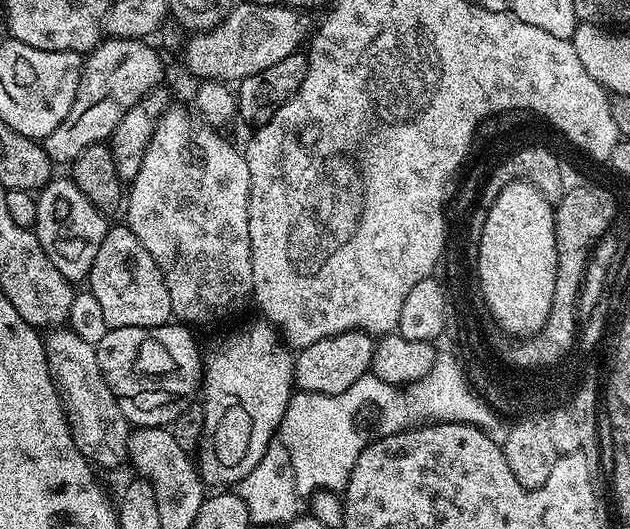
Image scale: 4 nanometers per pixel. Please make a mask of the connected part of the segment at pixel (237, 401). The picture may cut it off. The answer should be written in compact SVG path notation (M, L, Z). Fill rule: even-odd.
M179 322L157 328L126 326L115 329L116 353L106 360L108 384L114 395L125 401L156 396L157 402L164 404L161 414L168 417L174 412L168 405L172 396L194 395L204 372L203 435L212 445L201 454L200 460L198 456L198 475L205 485L213 484L216 490L238 485L258 466L277 435L294 395L293 353L271 324L259 323L234 333L209 358L205 368L195 338Z

